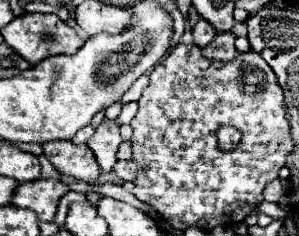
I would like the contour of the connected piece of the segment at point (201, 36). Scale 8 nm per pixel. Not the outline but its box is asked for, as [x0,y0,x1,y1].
[192,19,216,47]

